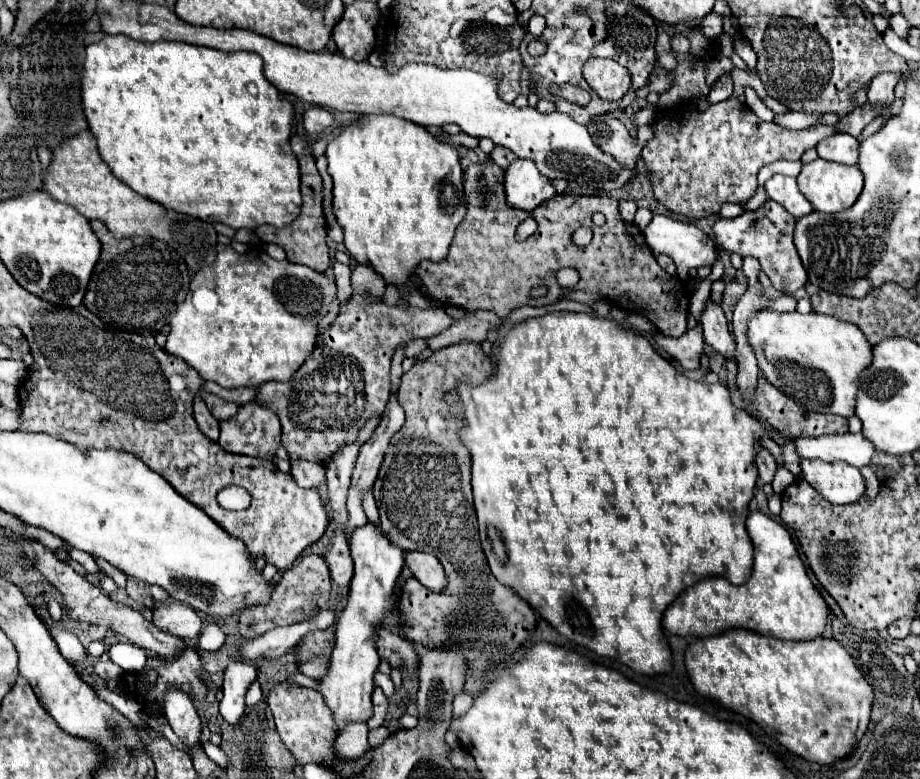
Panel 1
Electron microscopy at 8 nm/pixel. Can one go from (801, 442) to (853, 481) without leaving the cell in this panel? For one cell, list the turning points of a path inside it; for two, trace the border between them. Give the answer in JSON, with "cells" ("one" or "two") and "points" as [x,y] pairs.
{"cells":"two","points":[[800,459],[819,459],[825,462],[843,461],[847,462],[847,464],[850,464],[851,466],[855,466],[855,468],[860,469]]}

